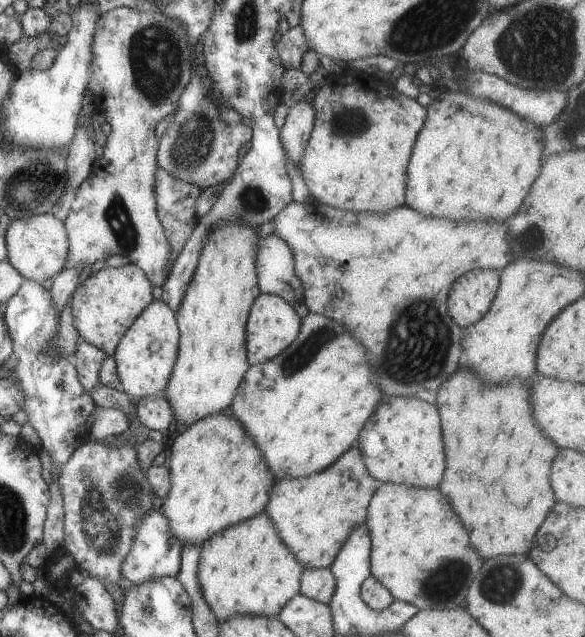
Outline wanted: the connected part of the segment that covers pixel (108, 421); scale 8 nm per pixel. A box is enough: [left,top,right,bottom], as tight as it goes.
[88,406,130,442]

